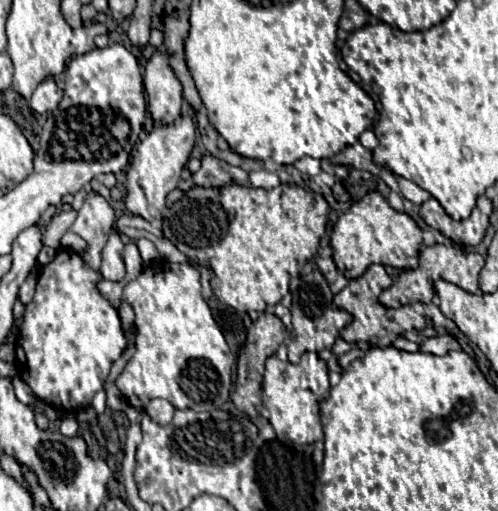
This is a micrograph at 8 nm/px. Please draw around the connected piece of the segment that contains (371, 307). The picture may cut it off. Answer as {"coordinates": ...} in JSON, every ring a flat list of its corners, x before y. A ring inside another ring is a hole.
{"coordinates":[[372,264,360,278,350,280,350,284,334,296,333,304,340,310,348,310,354,318,352,323,340,333,345,341,349,343,366,342,372,348,386,348,386,346,392,346,392,342,396,342,396,338,400,334,404,334,406,330,422,330,426,326,426,318,416,314,412,310,412,306,400,306,398,310,394,310,394,308,388,310,378,302,378,294,384,288,388,288,390,284,392,282,390,282,390,276,386,274,384,266],[388,328,394,330,394,336,392,336,392,332,388,332]]}

